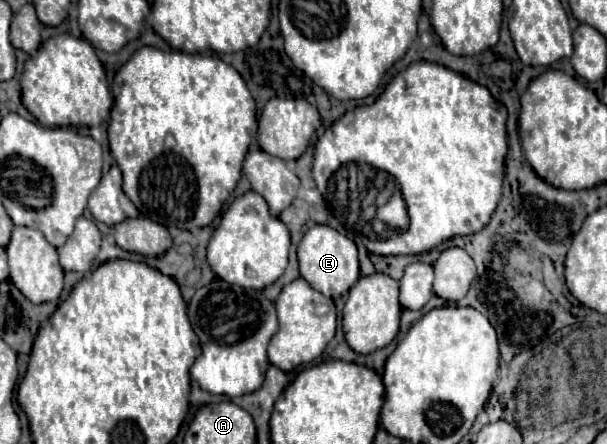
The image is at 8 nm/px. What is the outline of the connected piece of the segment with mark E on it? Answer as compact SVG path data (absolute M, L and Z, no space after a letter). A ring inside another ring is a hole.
M316 224L304 234L304 238L298 246L298 262L300 262L302 278L308 280L308 284L312 284L312 288L316 288L318 292L322 292L328 298L340 298L360 278L356 244L326 224Z

